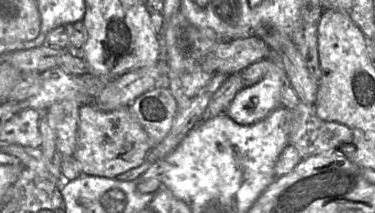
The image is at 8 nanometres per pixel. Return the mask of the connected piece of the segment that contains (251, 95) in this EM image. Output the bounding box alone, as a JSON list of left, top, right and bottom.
[225,54,287,125]

